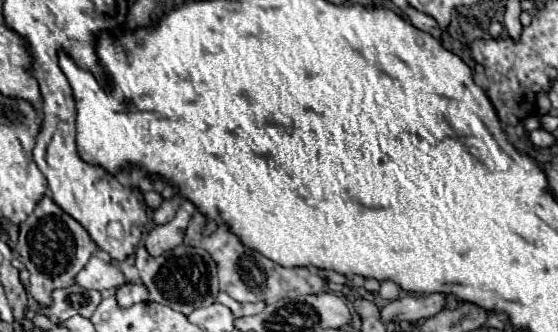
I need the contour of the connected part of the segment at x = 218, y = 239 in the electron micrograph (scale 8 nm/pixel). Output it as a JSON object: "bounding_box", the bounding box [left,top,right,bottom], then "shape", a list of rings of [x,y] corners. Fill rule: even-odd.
{"bounding_box":[184,213,326,305],"shape":[[[194,213],[194,217],[190,219],[190,225],[186,229],[186,237],[184,237],[184,245],[190,247],[200,247],[206,249],[210,253],[210,257],[214,257],[216,265],[218,265],[218,279],[220,279],[220,291],[228,293],[232,299],[236,299],[238,303],[254,303],[254,301],[266,301],[266,305],[272,305],[274,301],[280,299],[290,299],[290,297],[302,297],[302,295],[314,295],[314,293],[322,293],[326,289],[326,281],[322,277],[318,277],[316,271],[306,269],[306,267],[294,267],[294,269],[286,269],[276,265],[274,261],[266,259],[262,253],[244,247],[236,235],[232,235],[226,227],[216,229],[216,233],[212,233],[210,237],[204,237],[200,233],[202,223],[204,223],[204,215],[202,213]]]}

